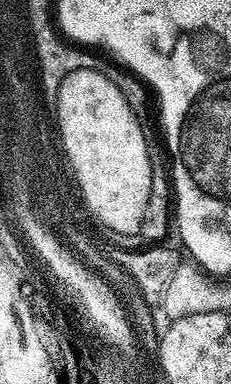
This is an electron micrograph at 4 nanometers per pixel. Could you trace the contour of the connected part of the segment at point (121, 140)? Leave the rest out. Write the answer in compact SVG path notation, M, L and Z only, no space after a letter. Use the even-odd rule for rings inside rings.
M83 72L74 73L69 77L65 81L64 89L61 89L61 121L69 155L80 173L90 205L93 205L93 209L105 219L104 228L110 234L140 234L143 211L147 211L147 199L151 195L151 145L150 142L145 142L140 119L133 114L128 99L121 94L121 89L112 81L112 76L108 72L102 77L95 73Z

